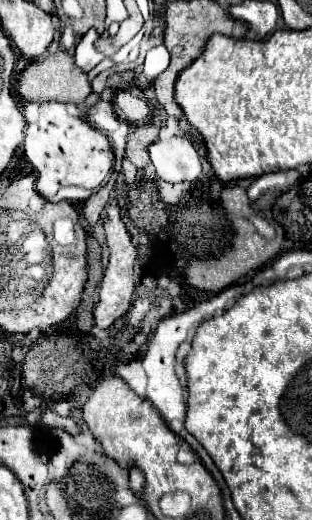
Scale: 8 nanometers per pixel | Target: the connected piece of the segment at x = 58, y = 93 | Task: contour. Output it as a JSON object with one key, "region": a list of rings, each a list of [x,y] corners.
{"region":[[[65,51],[47,55],[41,61],[29,63],[17,81],[17,93],[25,101],[57,101],[57,103],[75,103],[81,105],[91,93],[87,75],[73,63],[73,57]]]}

